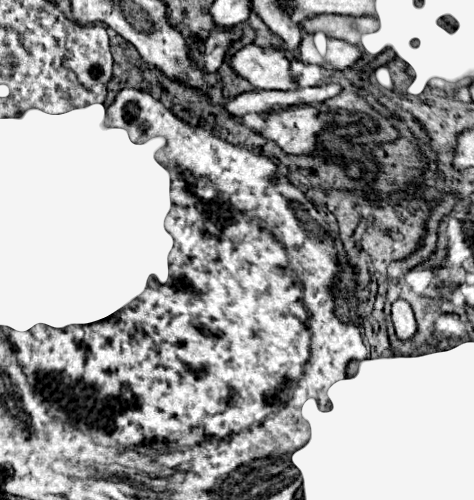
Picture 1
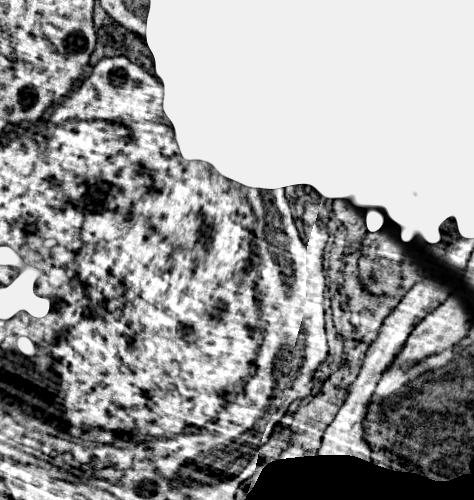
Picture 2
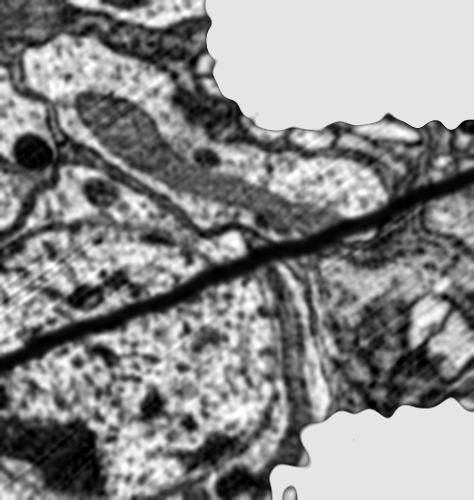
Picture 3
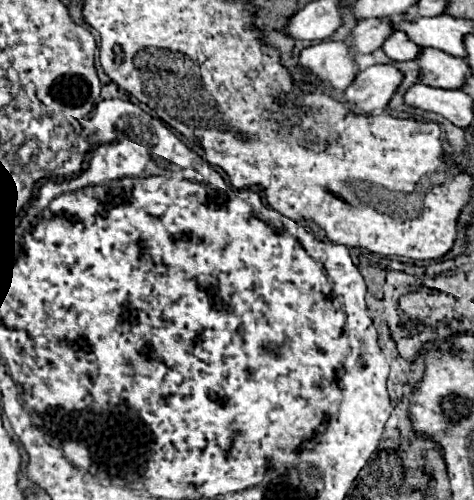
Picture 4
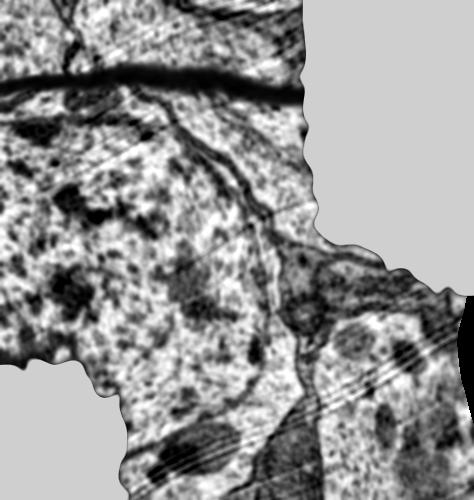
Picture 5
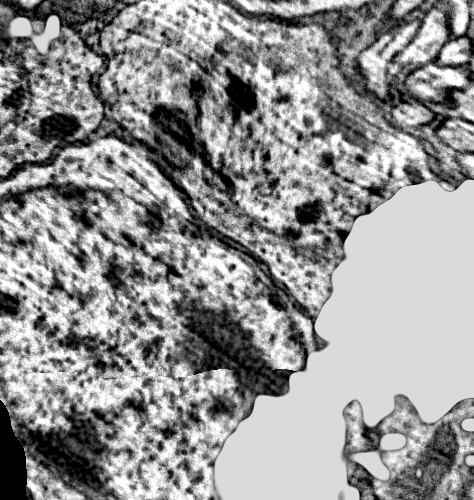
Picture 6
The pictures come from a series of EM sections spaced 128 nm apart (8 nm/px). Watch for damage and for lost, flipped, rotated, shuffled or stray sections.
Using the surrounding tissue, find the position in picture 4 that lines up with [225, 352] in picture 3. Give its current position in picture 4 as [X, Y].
[294, 361]

